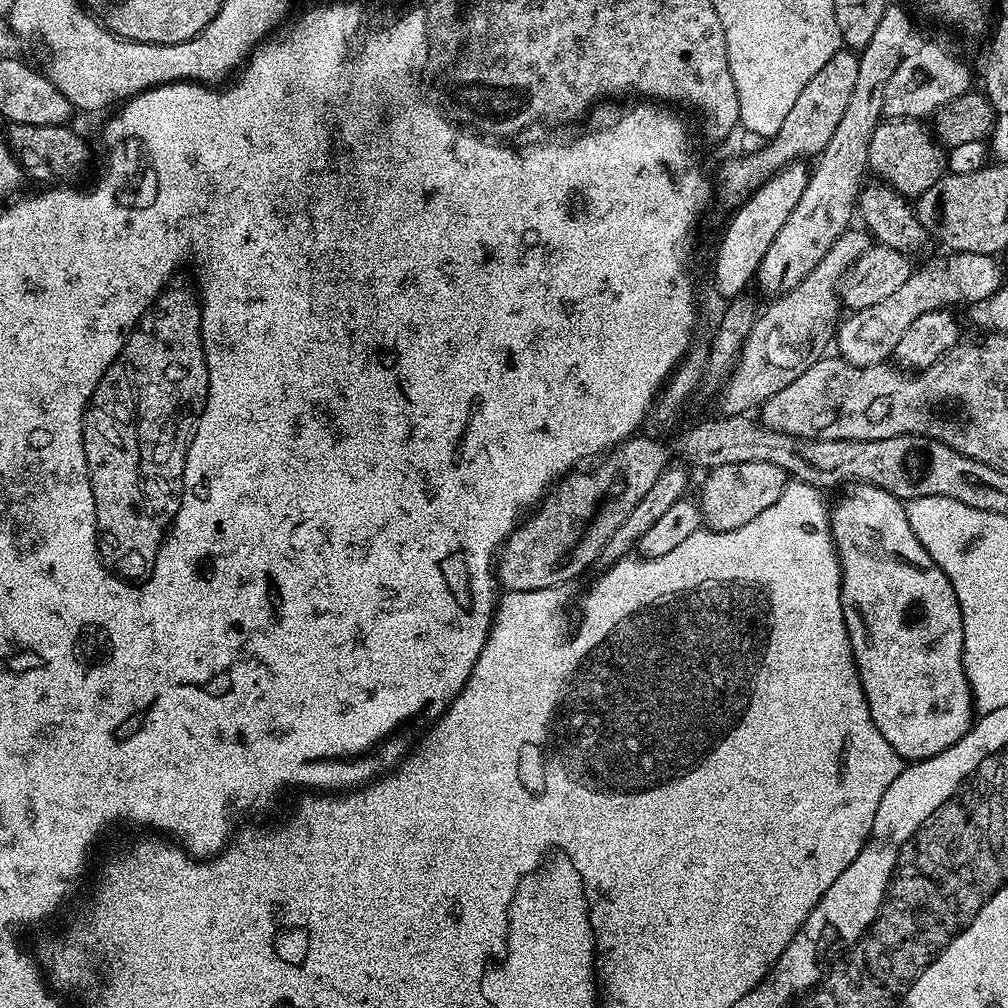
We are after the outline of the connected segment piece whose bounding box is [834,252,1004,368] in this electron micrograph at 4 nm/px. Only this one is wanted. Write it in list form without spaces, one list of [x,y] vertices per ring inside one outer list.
[[[960,252],[949,255],[946,262],[920,267],[902,284],[901,289],[876,302],[872,306],[855,309],[837,325],[834,337],[837,353],[851,362],[865,368],[867,365],[885,363],[896,351],[899,339],[906,329],[921,314],[944,308],[958,302],[986,302],[1004,284],[1002,272],[993,256]]]

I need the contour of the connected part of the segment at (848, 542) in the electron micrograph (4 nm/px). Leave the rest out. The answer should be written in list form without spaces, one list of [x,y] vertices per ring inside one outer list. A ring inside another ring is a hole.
[[[852,482],[843,489],[844,493],[837,498],[836,504],[831,505],[830,515],[832,518],[832,540],[836,543],[836,553],[840,558],[840,601],[842,602],[842,618],[846,622],[846,630],[848,631],[848,637],[850,638],[850,646],[852,647],[852,653],[854,654],[854,662],[856,663],[856,669],[860,675],[860,685],[864,691],[864,697],[868,703],[868,709],[870,710],[870,718],[874,722],[874,726],[882,734],[882,738],[886,738],[886,742],[890,742],[890,746],[894,746],[894,750],[899,754],[901,760],[905,762],[919,762],[922,760],[929,760],[931,756],[937,756],[942,754],[942,750],[946,750],[950,746],[954,746],[954,742],[958,742],[968,732],[969,728],[974,723],[974,705],[972,702],[972,687],[968,685],[968,679],[964,673],[964,619],[962,618],[962,610],[958,606],[958,598],[956,597],[956,591],[954,586],[950,582],[950,578],[945,574],[941,568],[934,562],[934,558],[930,558],[930,554],[922,546],[920,537],[914,534],[914,530],[910,526],[910,518],[908,517],[908,510],[905,501],[896,497],[893,493],[887,492],[886,489],[879,488],[876,485]]]

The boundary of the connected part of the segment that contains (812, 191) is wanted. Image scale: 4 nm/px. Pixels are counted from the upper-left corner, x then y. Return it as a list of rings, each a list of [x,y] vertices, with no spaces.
[[[896,2],[889,3],[888,9],[882,14],[882,22],[878,22],[874,30],[874,38],[870,38],[868,45],[859,53],[858,78],[850,94],[846,114],[842,114],[830,142],[826,142],[819,156],[815,157],[806,190],[802,190],[802,198],[798,198],[798,206],[790,210],[782,230],[778,230],[778,234],[774,234],[774,242],[770,242],[766,258],[762,258],[756,268],[755,287],[760,287],[761,294],[767,298],[778,297],[798,286],[798,282],[802,282],[802,278],[806,278],[806,274],[810,274],[810,270],[822,262],[832,243],[847,232],[853,223],[854,209],[865,179],[864,172],[866,176],[868,168],[870,138],[874,138],[874,130],[882,123],[884,116],[886,82],[893,77],[894,70],[905,56],[911,36],[912,20],[907,10]]]

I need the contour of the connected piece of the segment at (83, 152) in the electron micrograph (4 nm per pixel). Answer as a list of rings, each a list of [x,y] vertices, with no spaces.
[[[8,124],[6,139],[14,158],[29,177],[41,180],[44,186],[60,186],[65,182],[80,182],[88,172],[88,163],[92,160],[92,152],[88,144],[76,132],[71,132],[71,127],[62,124],[47,124],[46,126],[30,126],[29,124]]]

